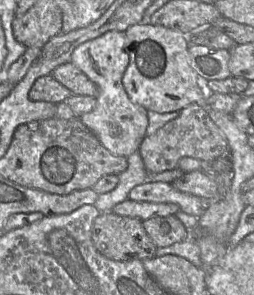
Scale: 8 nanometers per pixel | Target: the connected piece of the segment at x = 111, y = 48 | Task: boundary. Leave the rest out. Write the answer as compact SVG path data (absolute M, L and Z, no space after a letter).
M109 31L82 43L73 51L71 62L98 87L96 107L82 115L80 120L112 154L128 158L139 150L147 135L148 110L132 102L123 86L123 76L129 64L124 32Z

